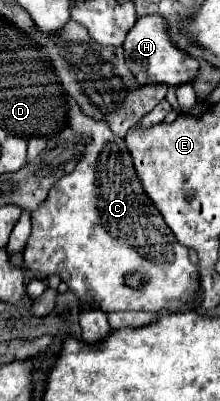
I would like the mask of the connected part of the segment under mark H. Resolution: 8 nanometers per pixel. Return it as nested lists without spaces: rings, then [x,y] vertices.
[[[142,16],[136,20],[134,28],[128,32],[124,44],[126,54],[126,66],[134,74],[138,86],[146,84],[166,84],[166,86],[182,86],[190,84],[192,78],[196,78],[198,72],[198,60],[180,52],[168,36],[166,24],[160,16]]]

